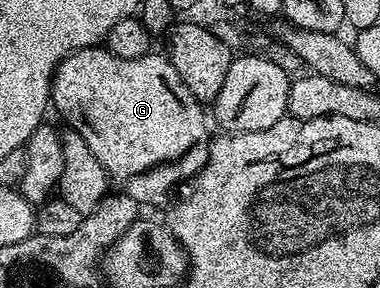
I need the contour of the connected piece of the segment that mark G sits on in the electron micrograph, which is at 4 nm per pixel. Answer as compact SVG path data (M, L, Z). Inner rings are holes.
M96 45L93 47L83 47L80 51L75 51L71 55L66 55L60 61L58 67L55 68L55 74L51 77L51 101L50 106L59 110L61 118L67 122L66 126L70 130L77 132L85 141L85 145L89 145L89 149L93 149L93 157L97 157L97 161L101 161L101 165L109 176L110 182L115 183L122 194L133 197L140 205L147 203L163 203L168 202L167 194L174 189L175 186L186 184L194 179L195 174L207 163L209 154L209 134L207 135L207 119L209 123L209 115L203 112L204 104L193 97L193 93L186 88L185 82L181 81L181 77L177 75L176 69L171 64L171 60L167 57L155 55L156 53L148 53L137 57L136 59L122 59L117 57L113 52L107 50L106 46Z

